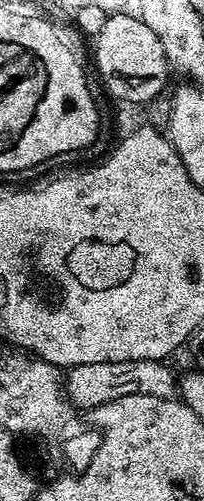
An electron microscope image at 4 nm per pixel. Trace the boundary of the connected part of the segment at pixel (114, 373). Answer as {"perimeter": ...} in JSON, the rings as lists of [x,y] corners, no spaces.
{"perimeter":[[[128,360],[71,366],[64,374],[64,393],[71,406],[86,412],[92,412],[112,400],[120,400],[120,396],[147,394],[157,398],[172,398],[176,394],[176,374],[166,365],[162,360]]]}

